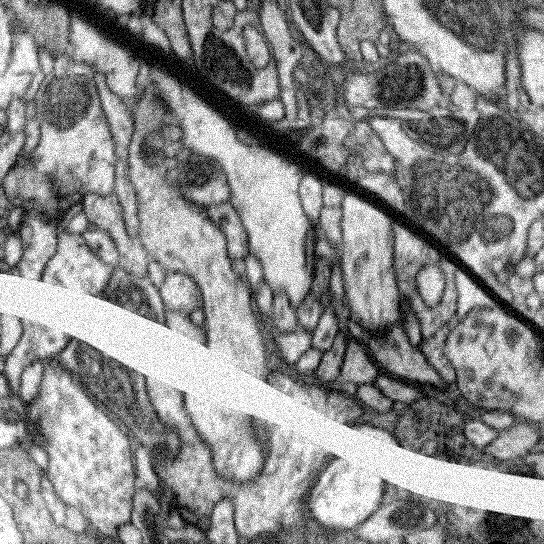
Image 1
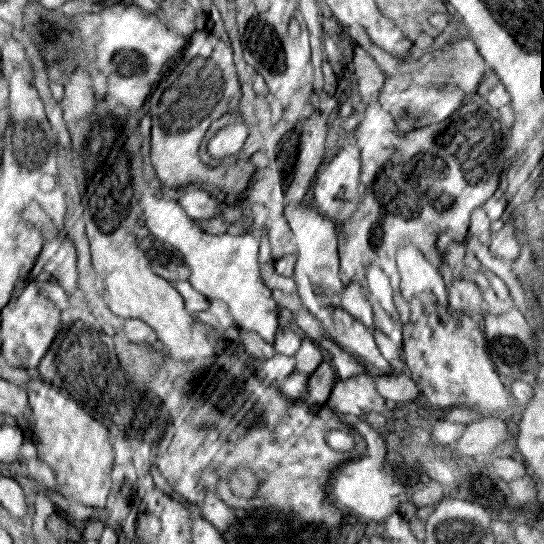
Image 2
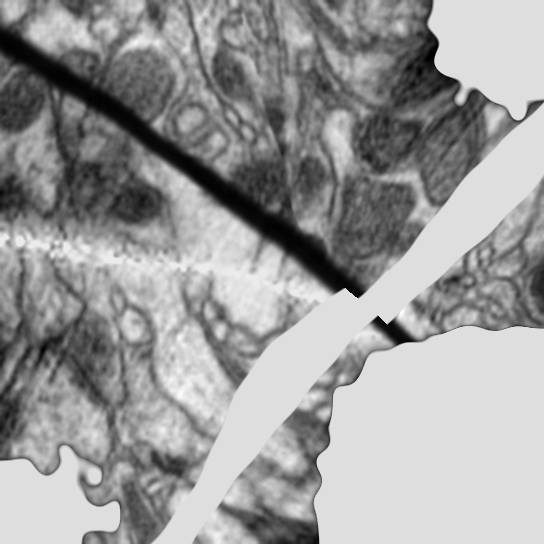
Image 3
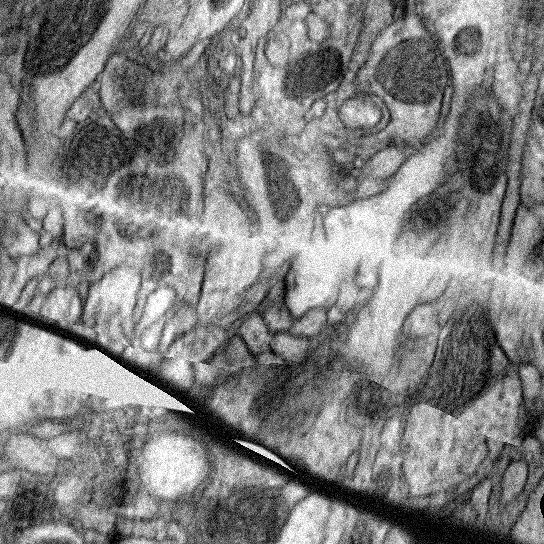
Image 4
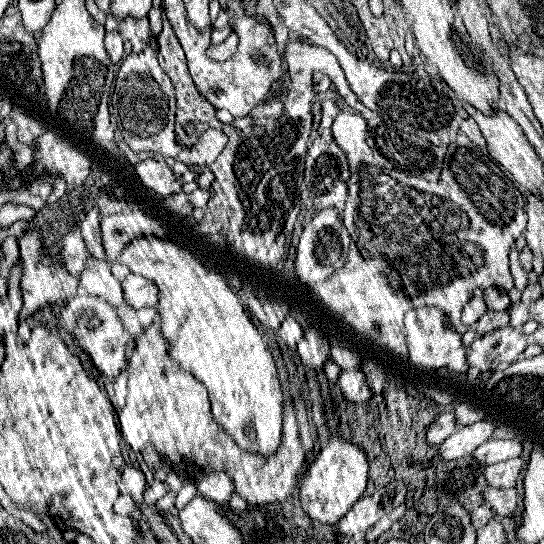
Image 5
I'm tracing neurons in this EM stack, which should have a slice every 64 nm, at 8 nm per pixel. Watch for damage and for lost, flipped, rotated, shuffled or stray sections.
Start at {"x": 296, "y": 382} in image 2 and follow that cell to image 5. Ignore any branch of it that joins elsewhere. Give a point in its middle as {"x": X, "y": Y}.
{"x": 290, "y": 333}

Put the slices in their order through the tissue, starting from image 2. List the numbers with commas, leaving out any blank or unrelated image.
2, 4, 1, 3, 5

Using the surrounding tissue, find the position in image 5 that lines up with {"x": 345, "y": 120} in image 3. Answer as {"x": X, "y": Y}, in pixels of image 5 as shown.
{"x": 360, "y": 125}

